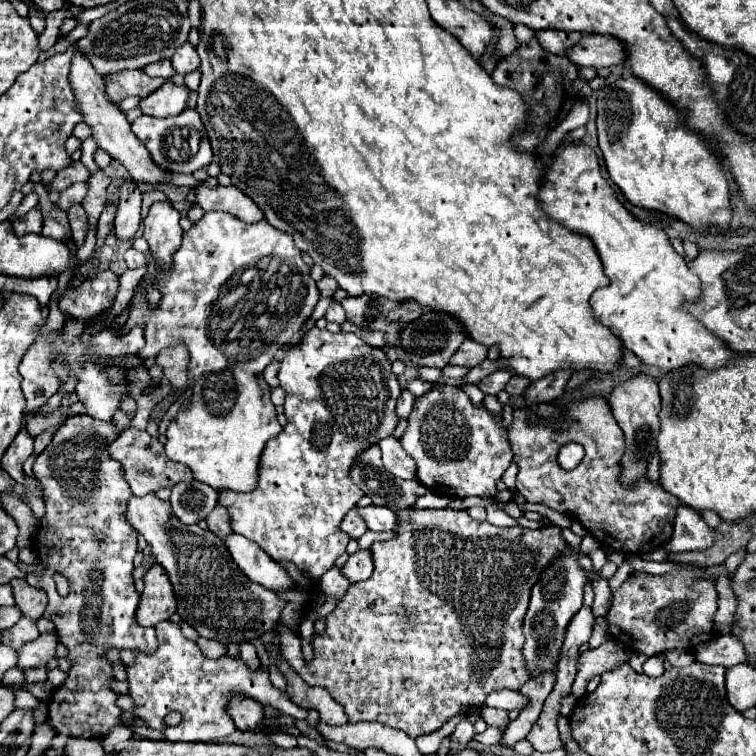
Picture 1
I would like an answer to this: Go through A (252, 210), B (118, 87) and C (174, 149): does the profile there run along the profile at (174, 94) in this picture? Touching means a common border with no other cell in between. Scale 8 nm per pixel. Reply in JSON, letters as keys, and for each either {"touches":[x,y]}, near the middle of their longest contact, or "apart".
{"A":"apart","B":{"touches":[154,91]},"C":{"touches":[165,116]}}

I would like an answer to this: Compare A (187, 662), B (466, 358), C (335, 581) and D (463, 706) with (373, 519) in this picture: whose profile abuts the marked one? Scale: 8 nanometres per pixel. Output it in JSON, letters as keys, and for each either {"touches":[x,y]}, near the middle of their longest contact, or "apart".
{"A":"apart","B":"apart","C":"apart","D":{"touches":[397,520]}}

